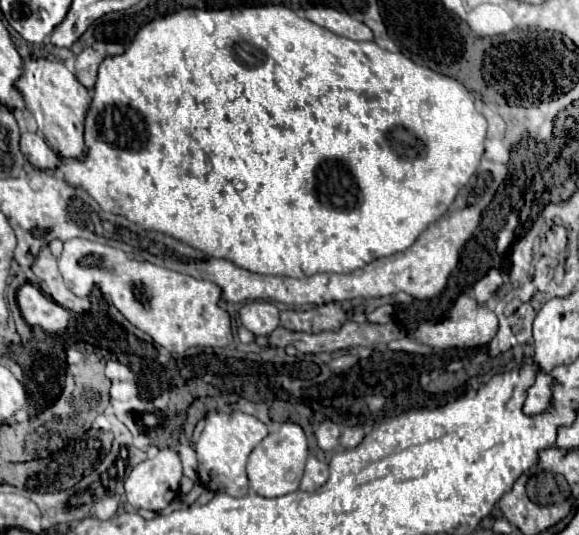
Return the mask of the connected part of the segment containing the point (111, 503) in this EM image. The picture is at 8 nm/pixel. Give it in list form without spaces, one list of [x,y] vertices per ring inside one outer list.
[[[106,497],[94,503],[94,515],[98,519],[110,519],[116,515],[116,511],[118,511],[118,501],[114,497]]]

